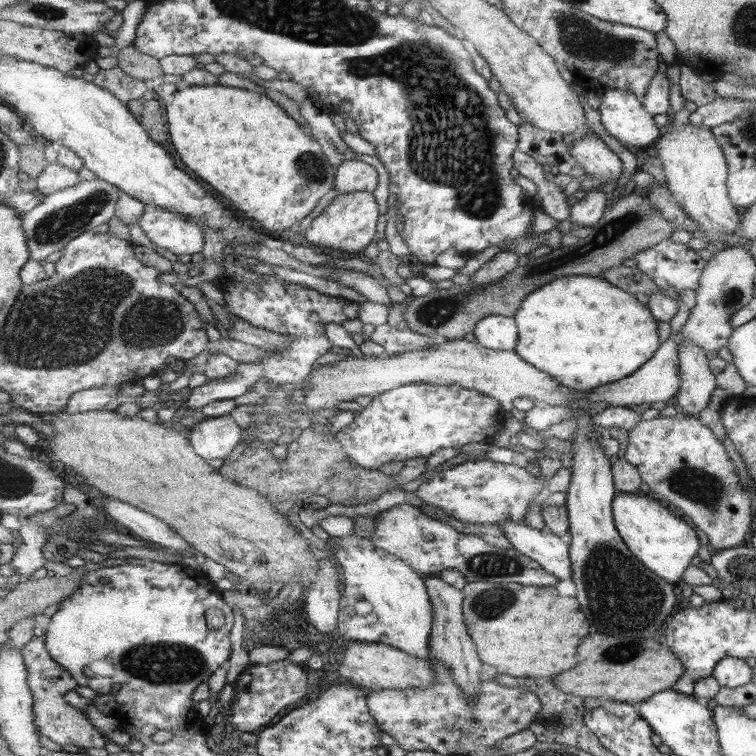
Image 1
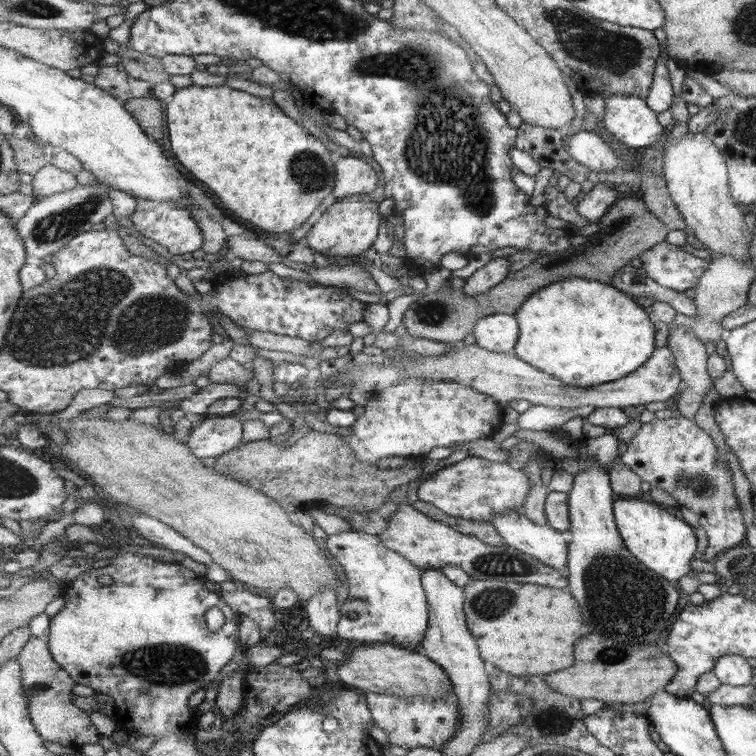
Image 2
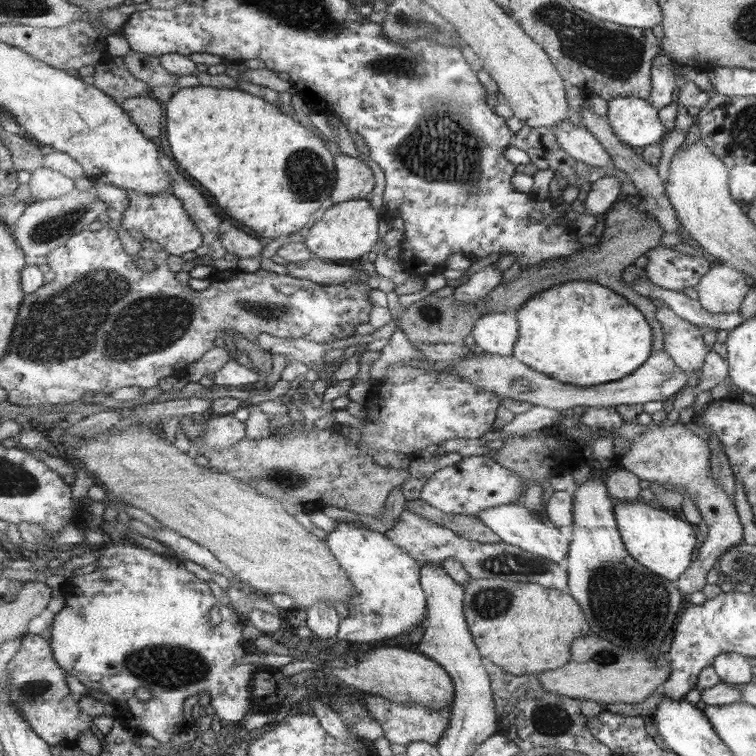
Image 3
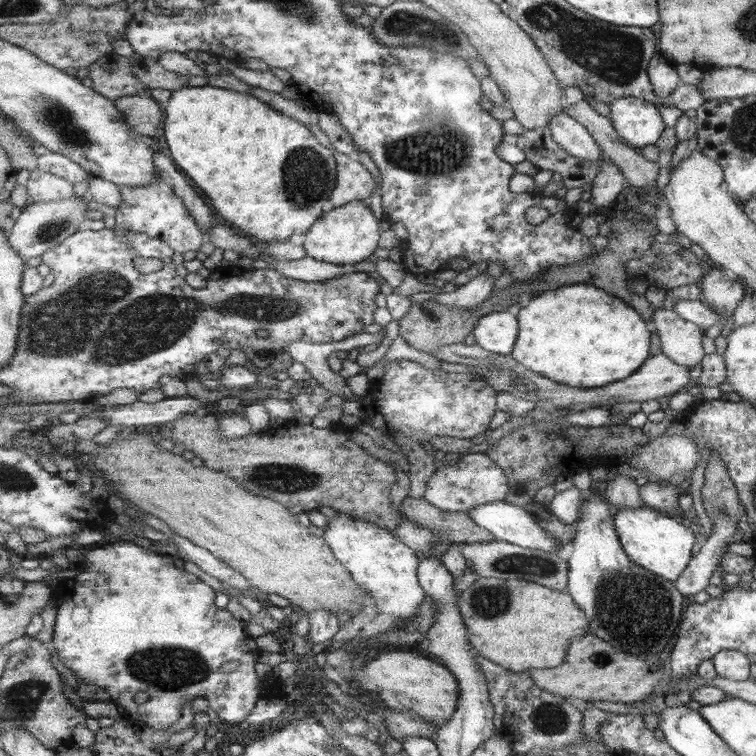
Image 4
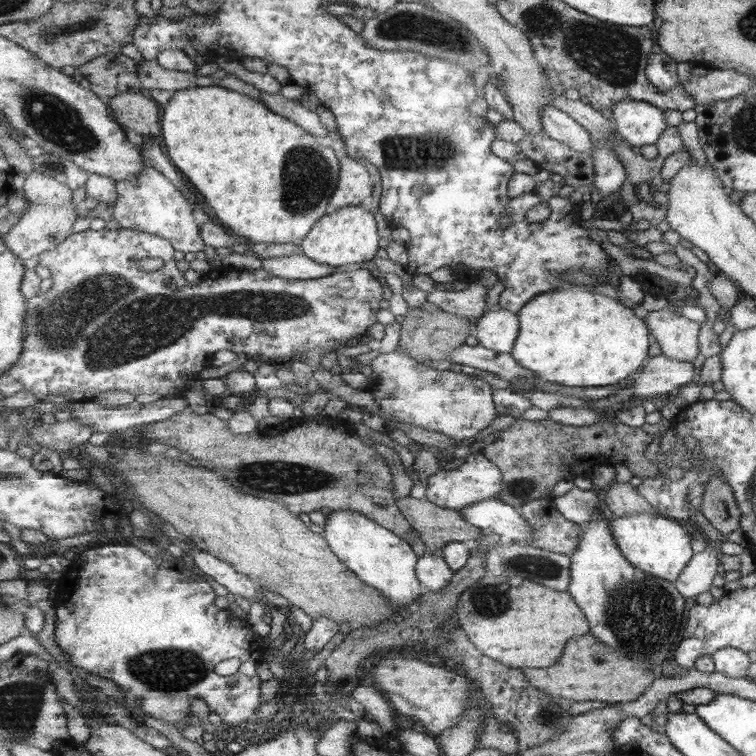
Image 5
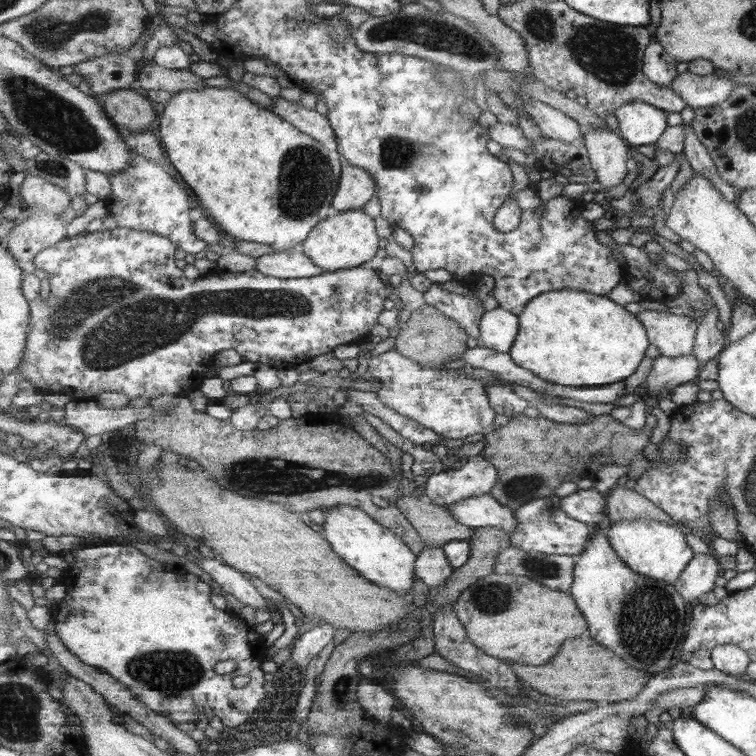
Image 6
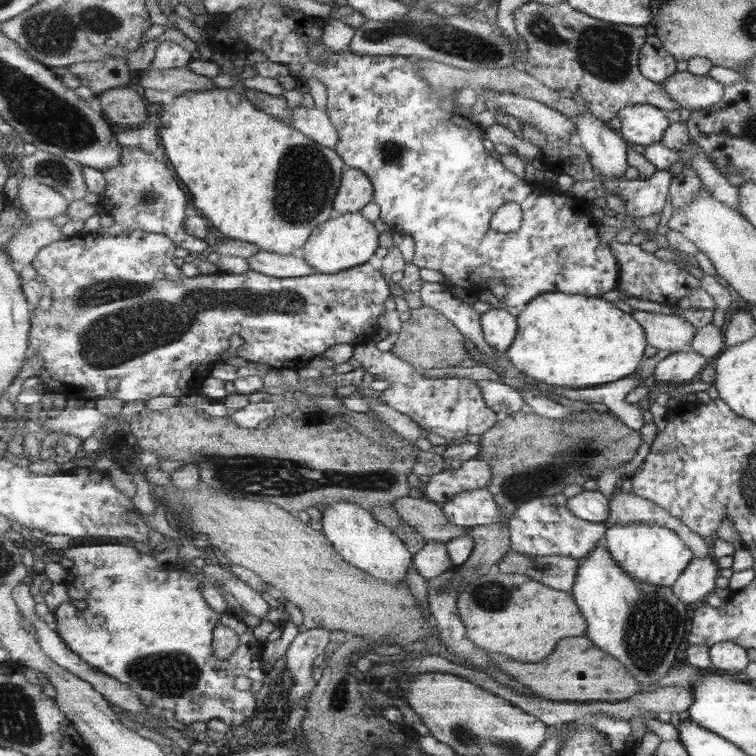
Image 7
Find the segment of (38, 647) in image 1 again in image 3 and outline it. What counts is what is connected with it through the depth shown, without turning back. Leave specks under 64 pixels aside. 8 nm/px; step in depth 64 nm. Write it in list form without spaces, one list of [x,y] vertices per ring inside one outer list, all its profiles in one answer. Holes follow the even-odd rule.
[[[27,634],[23,639],[23,647],[8,666],[11,680],[7,683],[15,707],[19,707],[31,728],[49,745],[77,746],[79,736],[93,728],[92,716],[83,712],[80,697],[69,690],[67,671],[55,660],[50,640],[45,640],[41,634]]]

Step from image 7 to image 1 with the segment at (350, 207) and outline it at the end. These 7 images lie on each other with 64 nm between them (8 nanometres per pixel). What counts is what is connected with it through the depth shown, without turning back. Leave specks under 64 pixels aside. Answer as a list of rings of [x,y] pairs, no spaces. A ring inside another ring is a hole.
[[[349,160],[336,168],[335,188],[338,194],[347,194],[357,191],[375,192],[379,184],[379,172],[375,166],[361,162],[361,160]]]

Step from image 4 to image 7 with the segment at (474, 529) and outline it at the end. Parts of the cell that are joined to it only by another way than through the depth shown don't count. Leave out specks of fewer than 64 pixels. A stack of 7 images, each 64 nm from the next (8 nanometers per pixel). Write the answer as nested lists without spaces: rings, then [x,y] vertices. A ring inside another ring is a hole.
[[[421,494],[405,496],[394,503],[396,512],[405,524],[416,528],[428,542],[448,543],[457,536],[469,534],[470,527],[452,523],[438,503],[429,501]]]

